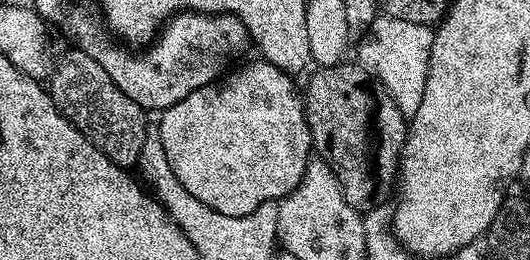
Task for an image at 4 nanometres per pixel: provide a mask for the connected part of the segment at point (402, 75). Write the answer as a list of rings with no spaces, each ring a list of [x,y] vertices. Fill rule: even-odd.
[[[390,22],[375,27],[356,64],[360,65],[363,61],[370,64],[368,72],[388,91],[395,107],[399,107],[402,115],[411,115],[419,111],[419,103],[423,103],[430,59],[431,49],[427,47],[425,29],[415,30],[405,23]]]

